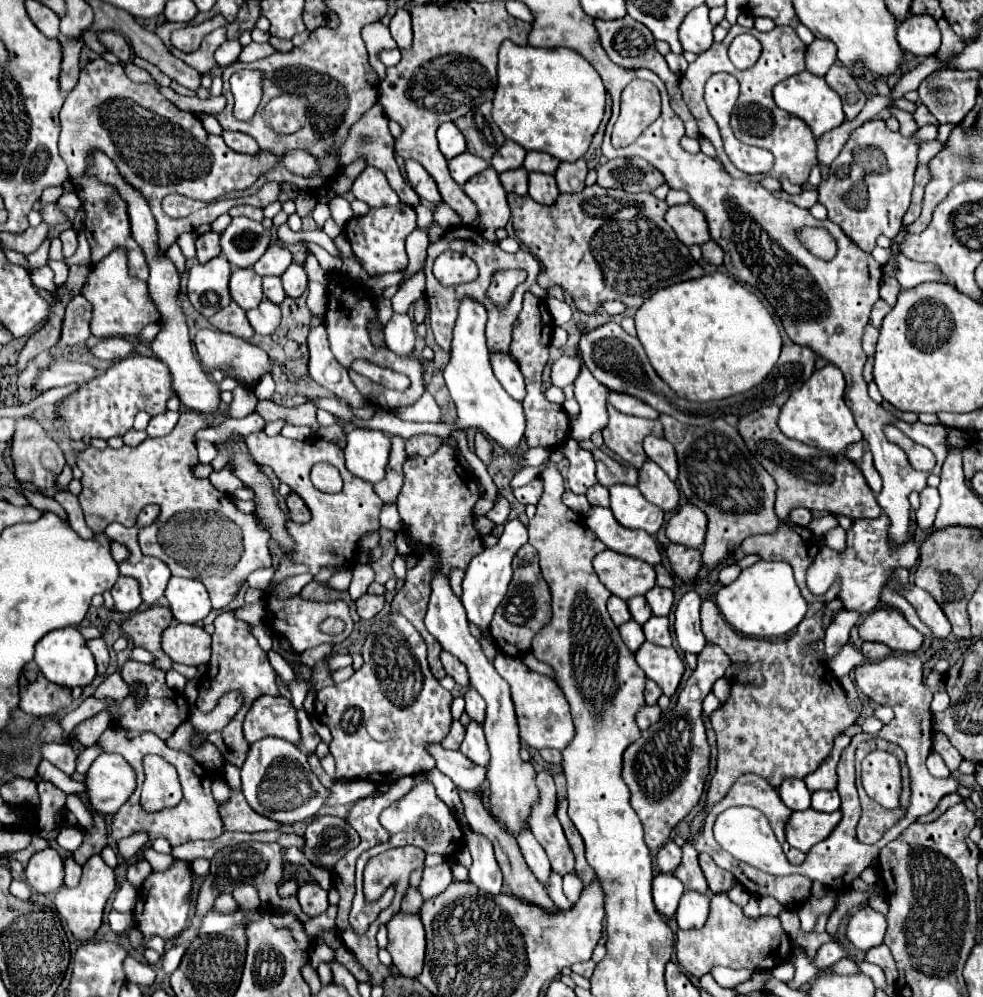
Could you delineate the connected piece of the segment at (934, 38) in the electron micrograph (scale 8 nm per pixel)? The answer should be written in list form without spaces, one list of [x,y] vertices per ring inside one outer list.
[[[906,16],[898,24],[898,44],[916,56],[934,56],[940,48],[940,30],[932,16]]]

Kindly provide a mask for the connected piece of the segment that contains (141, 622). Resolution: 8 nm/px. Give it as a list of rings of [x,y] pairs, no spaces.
[[[150,606],[144,612],[136,612],[134,616],[130,616],[128,620],[120,622],[124,634],[132,640],[134,646],[146,648],[148,652],[154,654],[154,662],[152,666],[160,668],[162,672],[172,670],[172,660],[164,654],[162,646],[160,646],[160,634],[172,624],[172,612],[166,606]]]

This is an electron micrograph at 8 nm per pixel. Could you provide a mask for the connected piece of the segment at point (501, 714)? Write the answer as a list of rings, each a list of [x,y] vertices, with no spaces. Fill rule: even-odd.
[[[440,566],[434,568],[432,578],[432,594],[430,604],[426,612],[426,628],[428,632],[442,644],[446,652],[456,656],[464,662],[470,676],[470,686],[476,688],[476,692],[486,700],[486,722],[484,722],[484,734],[490,748],[490,762],[486,766],[486,780],[490,782],[490,814],[500,820],[512,834],[522,832],[528,828],[528,818],[532,806],[538,802],[538,788],[536,788],[536,768],[530,762],[524,762],[520,758],[520,738],[518,738],[518,724],[514,714],[514,704],[510,698],[510,688],[506,680],[496,672],[494,664],[488,662],[480,642],[472,636],[464,606],[460,598],[452,592],[448,576],[442,574]]]

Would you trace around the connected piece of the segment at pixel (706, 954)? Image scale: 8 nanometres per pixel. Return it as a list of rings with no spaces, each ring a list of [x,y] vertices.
[[[726,894],[712,896],[710,916],[700,930],[678,932],[676,934],[676,958],[678,964],[700,978],[714,966],[726,968],[748,968],[748,970],[772,970],[792,958],[792,940],[782,930],[778,918],[758,918],[750,920],[742,914],[742,908],[728,900]]]

